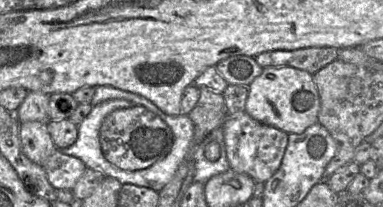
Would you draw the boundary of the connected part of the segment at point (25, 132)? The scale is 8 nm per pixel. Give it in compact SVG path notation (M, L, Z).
M20 122L19 136L23 153L38 165L42 166L57 149L48 132L47 122Z

